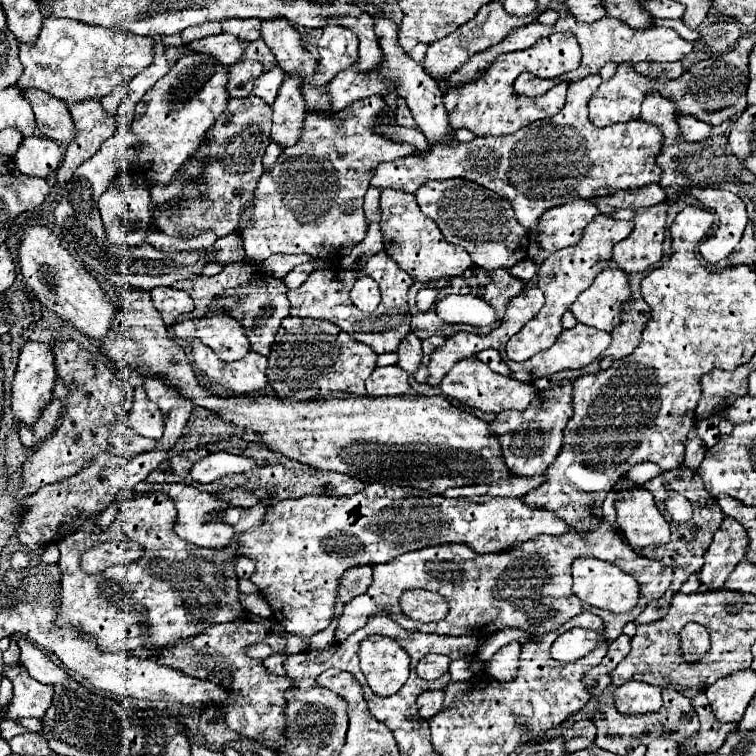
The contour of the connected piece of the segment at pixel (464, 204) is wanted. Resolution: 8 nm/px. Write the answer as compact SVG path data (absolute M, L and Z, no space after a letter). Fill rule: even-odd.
M449 179L449 181L429 181L417 193L417 203L421 211L431 217L441 229L447 243L461 245L473 259L475 265L483 269L508 269L527 255L527 231L515 229L511 225L519 225L515 219L513 207L507 199L497 193L465 179Z

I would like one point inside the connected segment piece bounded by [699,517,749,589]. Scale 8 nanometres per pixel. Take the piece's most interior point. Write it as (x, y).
(728, 548)

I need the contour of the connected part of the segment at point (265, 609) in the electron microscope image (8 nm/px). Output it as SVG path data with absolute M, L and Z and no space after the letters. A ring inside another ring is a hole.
M239 593L239 603L243 605L245 611L257 613L257 615L261 615L261 617L265 617L265 619L271 617L271 607L269 607L269 603L265 601L265 597L261 597L259 593L249 593L249 595Z

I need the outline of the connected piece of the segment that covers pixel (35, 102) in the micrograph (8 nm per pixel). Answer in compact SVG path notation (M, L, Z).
M21 89L21 95L31 103L37 129L45 137L57 143L69 143L73 139L73 119L61 99L37 89Z

